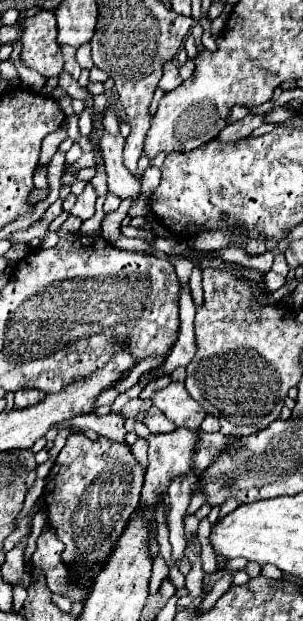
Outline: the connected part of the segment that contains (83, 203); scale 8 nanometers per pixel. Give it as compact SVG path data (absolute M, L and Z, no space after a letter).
M88 183L86 189L82 191L82 195L78 195L78 199L76 199L76 203L74 203L74 207L72 207L70 213L76 215L76 217L80 217L82 221L90 219L94 215L94 203L96 203L96 199L98 199L98 195L96 195L94 187Z

